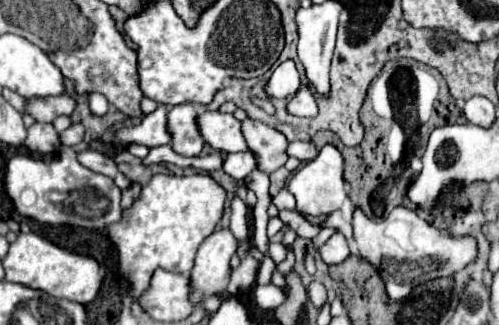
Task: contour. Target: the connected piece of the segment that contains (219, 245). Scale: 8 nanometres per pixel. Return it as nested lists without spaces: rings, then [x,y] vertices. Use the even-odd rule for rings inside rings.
[[[219,229],[201,243],[195,267],[191,271],[193,301],[197,305],[201,305],[203,299],[211,297],[213,293],[227,289],[231,275],[229,261],[237,253],[237,247],[239,241],[231,233],[231,229]]]

